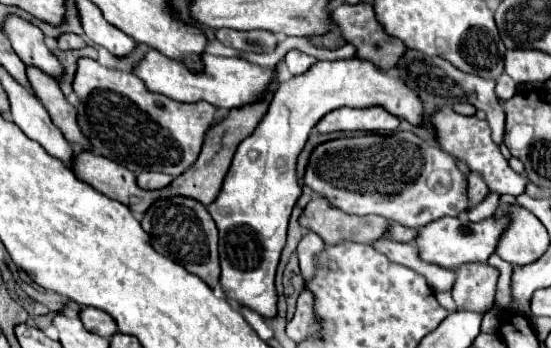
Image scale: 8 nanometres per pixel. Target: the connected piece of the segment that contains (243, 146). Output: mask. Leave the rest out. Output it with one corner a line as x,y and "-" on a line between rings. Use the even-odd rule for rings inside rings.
356,57
318,61
306,73
278,85
256,131
238,145
220,195
206,207
220,231
220,285
224,295
266,319
276,317
278,295
274,275
286,243
292,207
302,195
302,185
296,177
298,155
304,149
312,127
338,107
384,107
388,113
406,119
410,125
424,125
424,105
418,93
400,77
392,77
372,61
-
280,159
286,161
286,171
278,171

